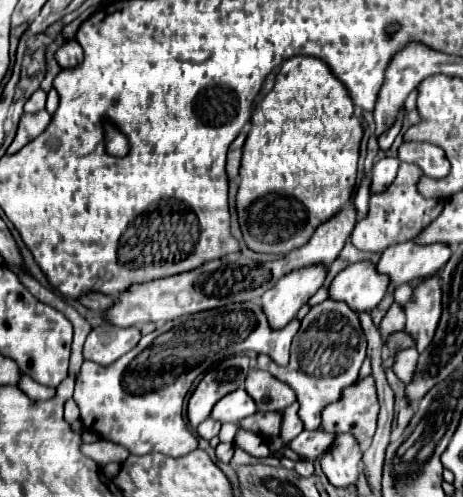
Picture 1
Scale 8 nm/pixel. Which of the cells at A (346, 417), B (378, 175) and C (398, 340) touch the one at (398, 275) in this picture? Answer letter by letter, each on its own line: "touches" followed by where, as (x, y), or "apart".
A: apart
B: apart
C: apart

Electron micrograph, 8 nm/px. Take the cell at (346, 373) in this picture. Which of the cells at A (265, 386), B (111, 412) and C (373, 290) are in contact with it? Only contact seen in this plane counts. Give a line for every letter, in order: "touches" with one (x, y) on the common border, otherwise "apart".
A: touches (278, 380)
B: touches (289, 350)
C: touches (345, 303)

